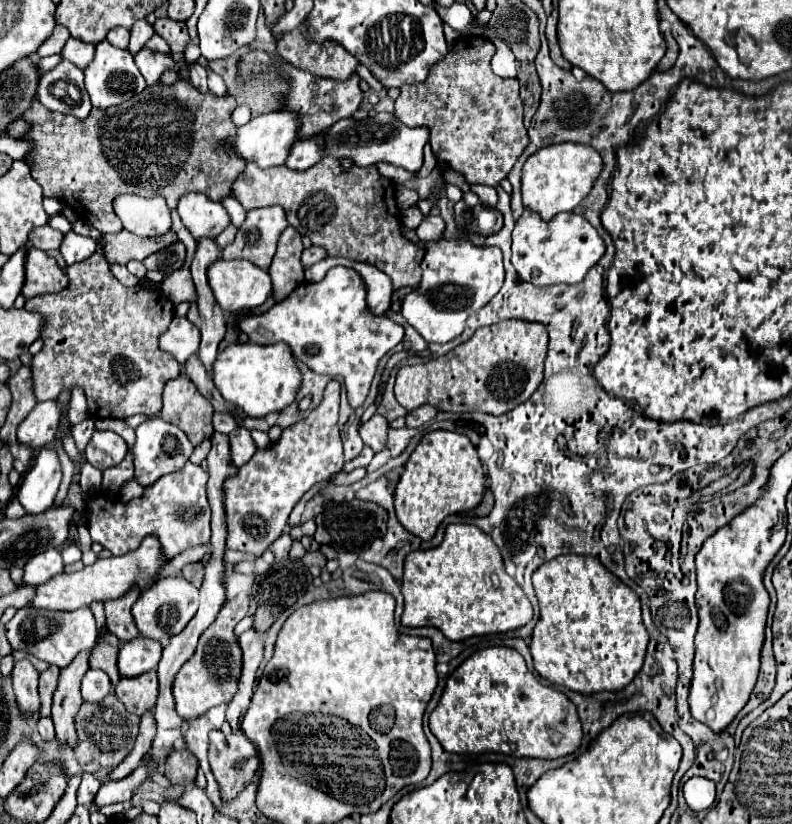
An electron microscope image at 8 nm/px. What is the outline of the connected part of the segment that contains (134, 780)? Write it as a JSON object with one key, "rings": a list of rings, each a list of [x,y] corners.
{"rings":[[[140,765],[130,777],[126,777],[124,781],[112,781],[112,783],[106,783],[100,787],[100,791],[96,793],[94,797],[94,803],[98,807],[104,807],[104,805],[110,805],[110,803],[126,803],[136,787],[146,779],[146,769]]]}

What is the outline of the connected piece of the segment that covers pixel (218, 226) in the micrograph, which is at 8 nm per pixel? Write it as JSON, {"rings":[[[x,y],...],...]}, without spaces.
{"rings":[[[186,193],[178,201],[178,215],[190,229],[194,239],[218,237],[230,225],[230,217],[220,201],[212,201],[204,193]]]}

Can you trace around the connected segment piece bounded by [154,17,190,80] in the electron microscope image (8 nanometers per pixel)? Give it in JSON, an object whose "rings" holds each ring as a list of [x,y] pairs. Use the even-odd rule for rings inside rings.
{"rings":[[[160,17],[154,23],[154,31],[168,41],[168,46],[172,52],[172,57],[178,62],[180,67],[179,78],[187,80],[189,77],[188,67],[183,62],[183,52],[188,45],[186,39],[190,39],[186,23],[184,21],[174,21],[170,17]]]}

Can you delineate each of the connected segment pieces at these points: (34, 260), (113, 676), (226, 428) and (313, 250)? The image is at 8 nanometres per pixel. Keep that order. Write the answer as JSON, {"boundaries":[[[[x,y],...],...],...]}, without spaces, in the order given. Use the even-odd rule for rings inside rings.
{"boundaries":[[[[34,247],[26,253],[26,279],[22,287],[22,295],[26,299],[44,295],[44,293],[56,293],[64,289],[66,277],[60,267],[56,267],[56,261],[48,257],[44,251],[38,251]]],[[[116,635],[98,637],[98,643],[96,643],[96,647],[92,651],[92,657],[90,657],[90,667],[106,671],[110,681],[112,681],[112,687],[116,687],[118,681],[120,681],[118,649],[120,649],[120,641],[118,641]]],[[[214,413],[214,429],[222,433],[232,433],[238,427],[238,421],[232,413]]],[[[312,245],[310,249],[304,249],[304,253],[302,253],[302,265],[304,265],[304,267],[310,267],[310,265],[322,261],[324,257],[328,257],[326,249],[324,249],[324,247],[314,247],[314,245]]]]}

